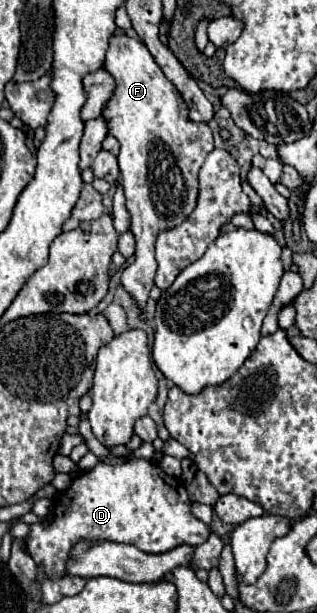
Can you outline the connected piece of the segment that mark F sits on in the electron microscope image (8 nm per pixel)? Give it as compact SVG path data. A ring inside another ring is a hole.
M126 32L112 34L110 48L104 60L104 70L112 74L116 88L112 98L104 104L102 116L108 122L108 132L116 136L116 140L120 142L118 164L122 172L126 208L130 212L130 232L134 234L136 240L136 254L134 254L136 260L122 272L122 286L134 296L140 308L144 308L156 276L156 258L154 258L156 238L160 232L180 226L180 222L184 222L184 218L188 218L188 214L192 214L192 210L196 208L198 172L206 156L214 150L214 138L206 122L192 122L188 118L188 106L182 94L176 90L176 86L172 86L172 82L168 82L160 66L152 58L150 50L138 38L132 38Z

